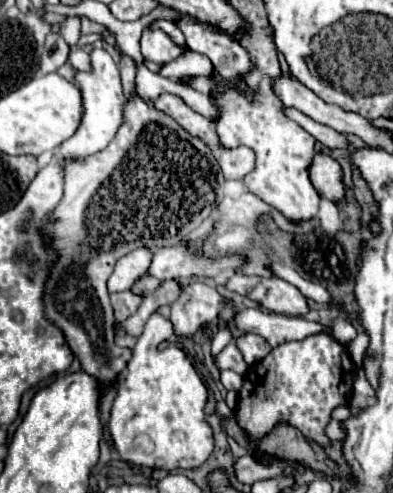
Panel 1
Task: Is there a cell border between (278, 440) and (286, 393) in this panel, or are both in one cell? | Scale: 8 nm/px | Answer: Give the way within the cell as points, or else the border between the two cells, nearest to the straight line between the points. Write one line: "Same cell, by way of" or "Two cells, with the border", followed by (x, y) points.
Two cells, with the border (254, 444), (265, 440), (270, 435), (270, 432), (273, 432), (273, 429), (278, 427), (278, 424), (283, 423), (298, 428), (307, 438)

